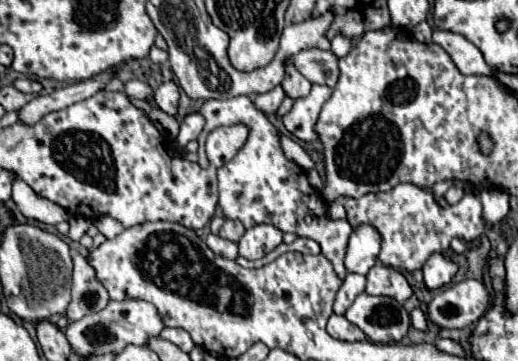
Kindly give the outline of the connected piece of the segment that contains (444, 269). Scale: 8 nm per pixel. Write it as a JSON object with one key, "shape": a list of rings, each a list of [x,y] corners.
{"shape":[[[432,253],[428,257],[428,261],[422,267],[424,271],[424,283],[428,289],[438,289],[442,285],[448,285],[452,281],[452,277],[458,271],[458,263],[454,263],[452,259],[444,257],[442,253]]]}

